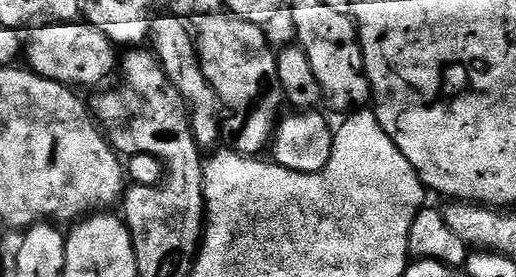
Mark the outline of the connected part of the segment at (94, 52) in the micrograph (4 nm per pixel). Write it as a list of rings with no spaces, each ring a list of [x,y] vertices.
[[[52,20],[46,21],[44,24],[37,24],[32,27],[27,33],[24,35],[23,38],[23,58],[26,62],[28,69],[32,70],[34,74],[39,75],[41,78],[46,78],[47,80],[51,80],[52,82],[62,82],[64,86],[68,86],[70,88],[78,88],[77,86],[97,86],[100,87],[102,84],[100,82],[105,82],[108,80],[109,77],[114,77],[115,71],[118,69],[119,66],[119,50],[115,43],[112,42],[106,34],[103,32],[99,32],[99,28],[95,28],[94,26],[90,26],[88,22],[84,20],[78,20],[75,22],[55,22]]]

